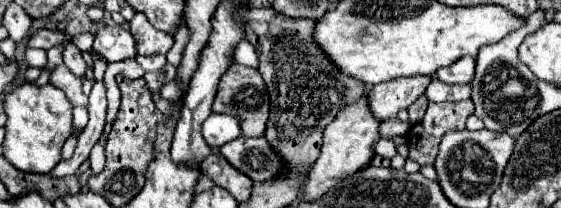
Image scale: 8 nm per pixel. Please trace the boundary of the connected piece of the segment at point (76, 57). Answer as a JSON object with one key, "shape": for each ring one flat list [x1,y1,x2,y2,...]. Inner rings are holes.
{"shape":[[71,42,67,44,67,48,65,48,65,52,63,52,63,62,65,62,65,66,67,66,77,78,85,78,87,64,85,64,81,52,79,52]]}

